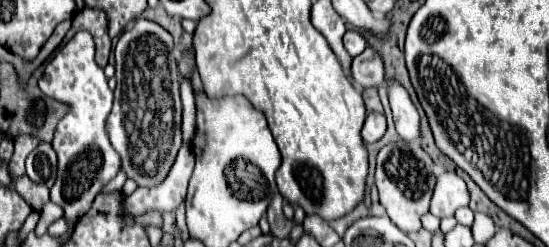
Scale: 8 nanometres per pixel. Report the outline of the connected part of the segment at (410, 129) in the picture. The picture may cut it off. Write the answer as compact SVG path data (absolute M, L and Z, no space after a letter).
M388 79L386 89L388 89L390 109L392 109L392 115L394 115L398 135L406 141L418 139L418 135L420 135L420 117L418 117L416 107L410 101L406 89L396 79Z

